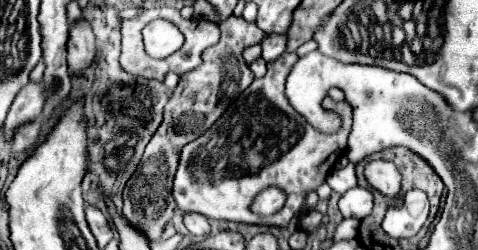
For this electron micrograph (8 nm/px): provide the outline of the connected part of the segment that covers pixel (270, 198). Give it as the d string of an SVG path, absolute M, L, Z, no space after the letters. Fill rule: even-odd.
M270 186L270 188L264 188L264 190L252 200L250 210L252 210L254 214L260 214L260 216L272 216L272 214L276 214L284 204L286 204L286 194L284 194L284 190L276 188L276 186Z

